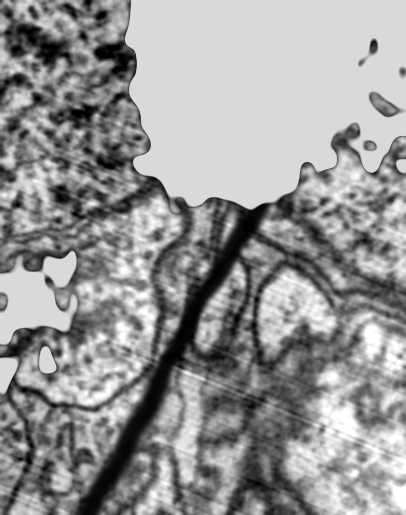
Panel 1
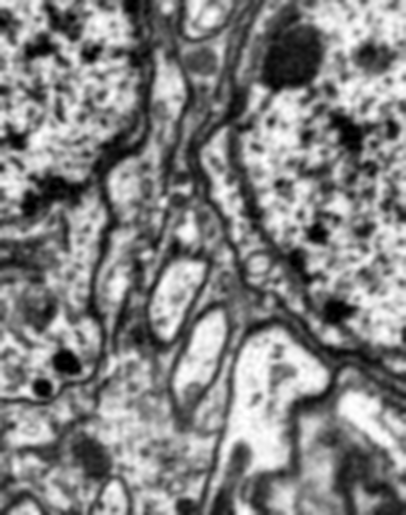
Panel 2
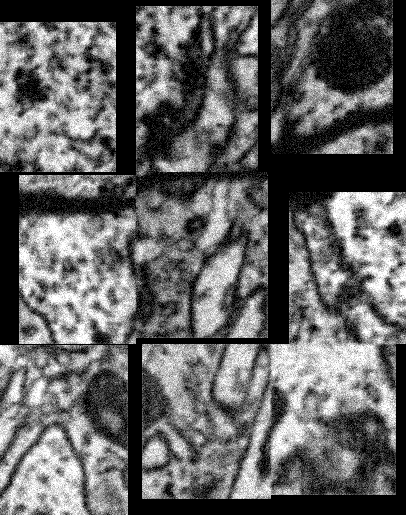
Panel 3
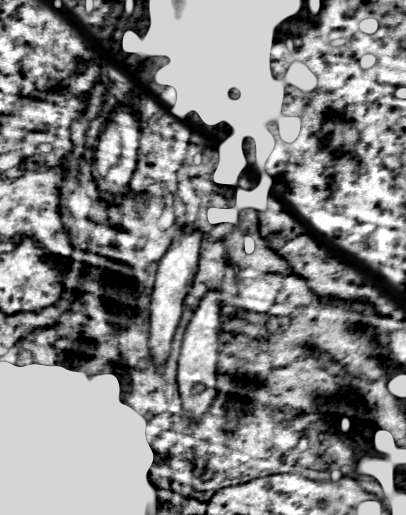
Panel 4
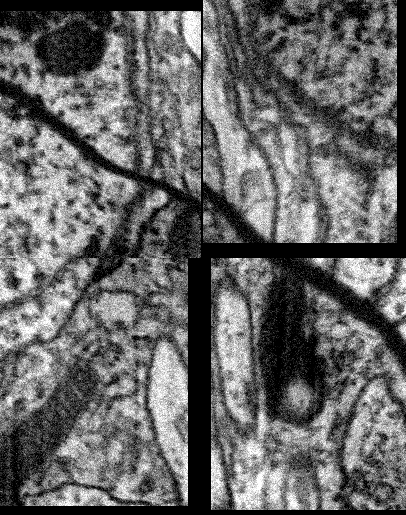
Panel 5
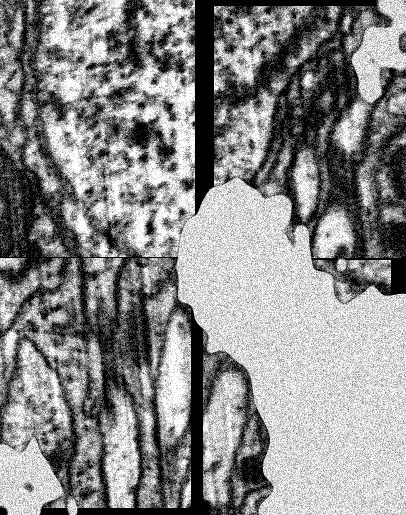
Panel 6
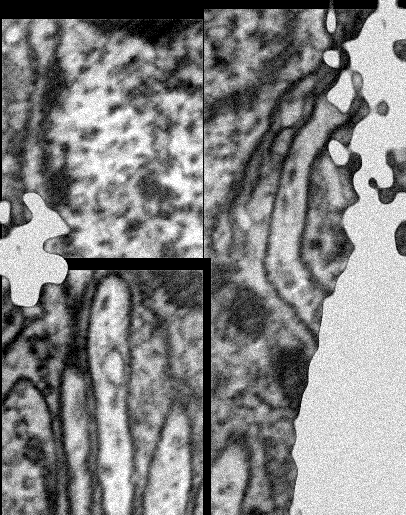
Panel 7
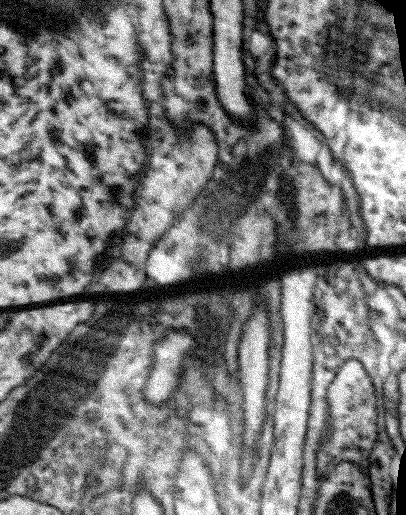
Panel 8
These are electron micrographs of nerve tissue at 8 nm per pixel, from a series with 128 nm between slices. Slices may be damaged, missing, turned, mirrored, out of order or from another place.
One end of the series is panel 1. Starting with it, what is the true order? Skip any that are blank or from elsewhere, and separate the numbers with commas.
1, 2, 3, 4, 5, 6, 7, 8

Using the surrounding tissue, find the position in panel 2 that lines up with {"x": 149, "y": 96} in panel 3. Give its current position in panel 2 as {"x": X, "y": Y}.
{"x": 82, "y": 93}

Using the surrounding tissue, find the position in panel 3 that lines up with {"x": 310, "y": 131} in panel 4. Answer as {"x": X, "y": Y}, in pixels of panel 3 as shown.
{"x": 360, "y": 140}

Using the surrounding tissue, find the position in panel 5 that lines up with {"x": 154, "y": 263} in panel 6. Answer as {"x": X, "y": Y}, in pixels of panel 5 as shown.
{"x": 267, "y": 279}

